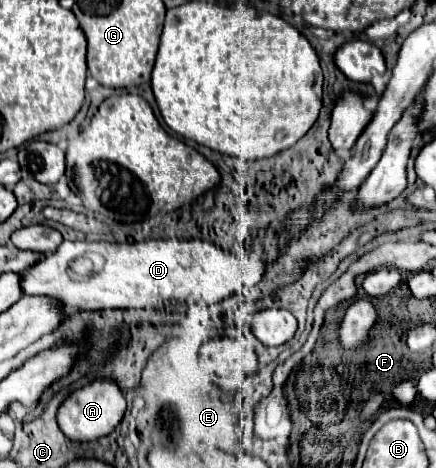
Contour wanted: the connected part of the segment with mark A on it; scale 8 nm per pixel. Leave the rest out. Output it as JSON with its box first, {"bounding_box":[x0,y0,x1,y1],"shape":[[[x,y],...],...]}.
{"bounding_box":[57,380,125,442],"shape":[[[95,380],[93,384],[73,392],[63,406],[57,412],[57,422],[61,432],[65,432],[65,436],[69,436],[69,440],[77,440],[77,442],[91,442],[91,440],[99,440],[103,436],[109,436],[117,424],[123,418],[125,412],[125,396],[119,390],[119,386],[111,380]]]}

